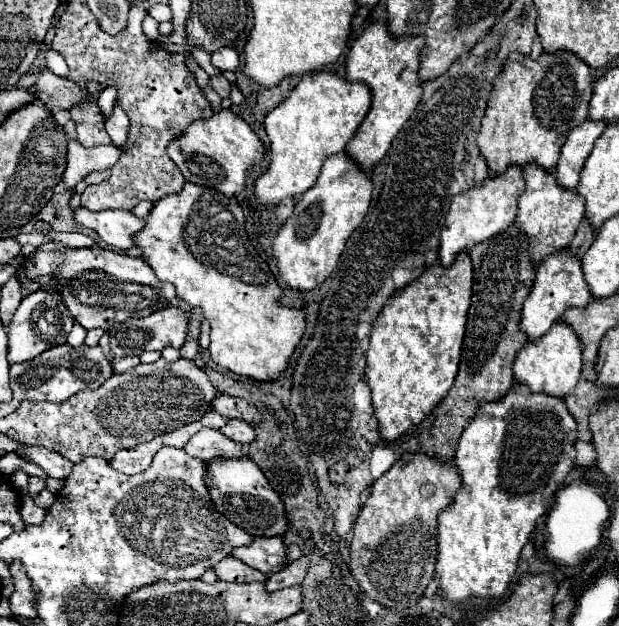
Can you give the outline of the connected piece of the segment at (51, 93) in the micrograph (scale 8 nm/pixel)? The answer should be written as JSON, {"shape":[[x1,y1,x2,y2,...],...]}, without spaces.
{"shape":[[41,69,37,75,37,81,33,85,35,97,39,103,43,103,47,109,69,109,77,101,83,101,83,91,73,85,73,81,65,77,57,77,51,69]]}

